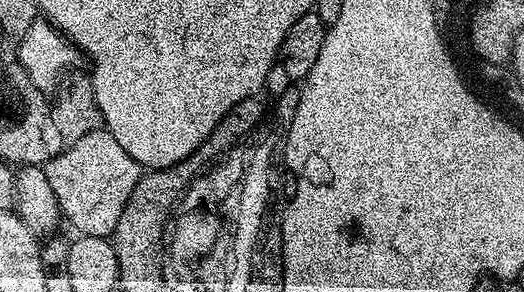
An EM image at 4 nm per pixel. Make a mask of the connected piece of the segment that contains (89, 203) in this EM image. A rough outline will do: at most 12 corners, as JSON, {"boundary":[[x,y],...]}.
{"boundary":[[104,127],[43,168],[62,218],[112,238],[143,176]]}

